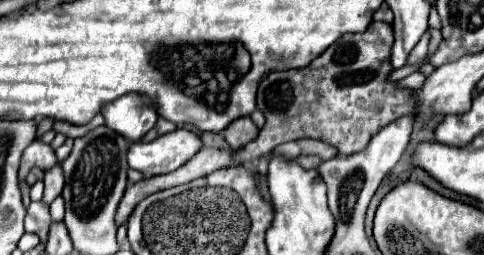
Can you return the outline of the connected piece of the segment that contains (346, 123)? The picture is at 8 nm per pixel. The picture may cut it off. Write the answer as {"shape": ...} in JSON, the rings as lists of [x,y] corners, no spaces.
{"shape":[[[372,22],[364,34],[344,34],[336,44],[326,48],[316,60],[312,60],[304,68],[292,68],[284,72],[270,72],[258,86],[256,108],[266,116],[266,124],[260,134],[244,144],[238,152],[220,150],[220,148],[202,148],[192,160],[170,174],[144,178],[136,184],[130,184],[118,204],[116,210],[116,226],[126,224],[132,210],[146,196],[160,192],[164,188],[188,184],[196,178],[208,176],[220,168],[240,166],[256,162],[266,156],[278,144],[298,140],[298,138],[314,138],[324,140],[326,144],[338,148],[340,154],[354,154],[368,146],[374,134],[380,132],[392,120],[408,114],[408,92],[394,86],[394,82],[386,82],[386,76],[392,68],[388,68],[388,52],[394,40],[394,32],[390,24]]]}

